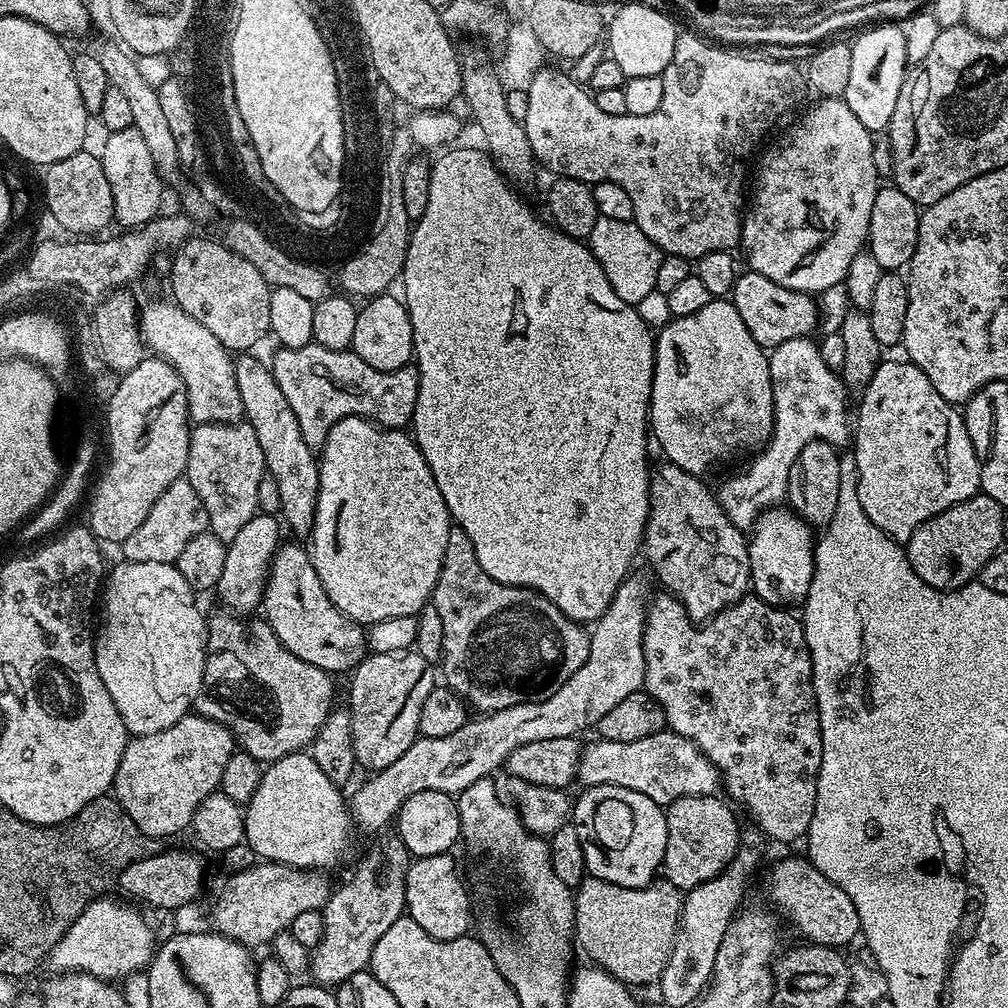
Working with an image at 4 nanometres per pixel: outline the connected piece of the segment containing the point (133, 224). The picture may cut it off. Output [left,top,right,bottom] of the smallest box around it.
[102,128,164,230]

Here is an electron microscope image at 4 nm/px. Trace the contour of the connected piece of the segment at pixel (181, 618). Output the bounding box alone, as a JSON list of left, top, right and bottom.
[93,560,210,736]

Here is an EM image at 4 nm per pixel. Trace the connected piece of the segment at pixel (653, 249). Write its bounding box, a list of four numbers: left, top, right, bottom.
[586,216,662,306]

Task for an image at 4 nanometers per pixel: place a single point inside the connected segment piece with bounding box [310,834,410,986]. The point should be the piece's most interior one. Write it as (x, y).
(355, 916)

